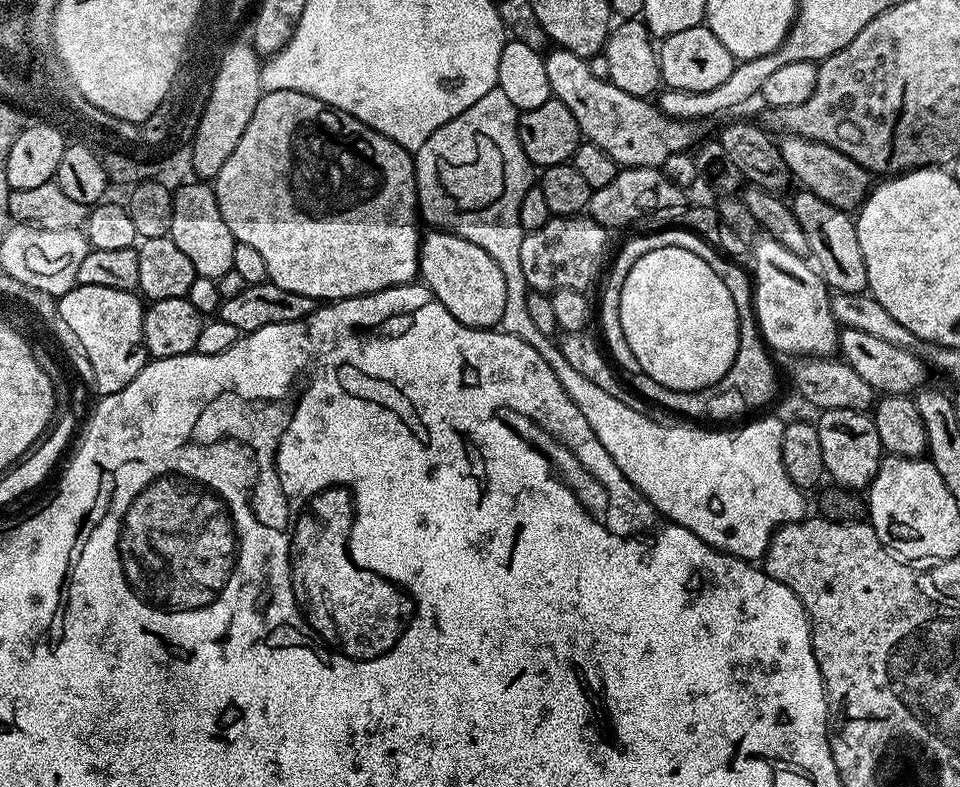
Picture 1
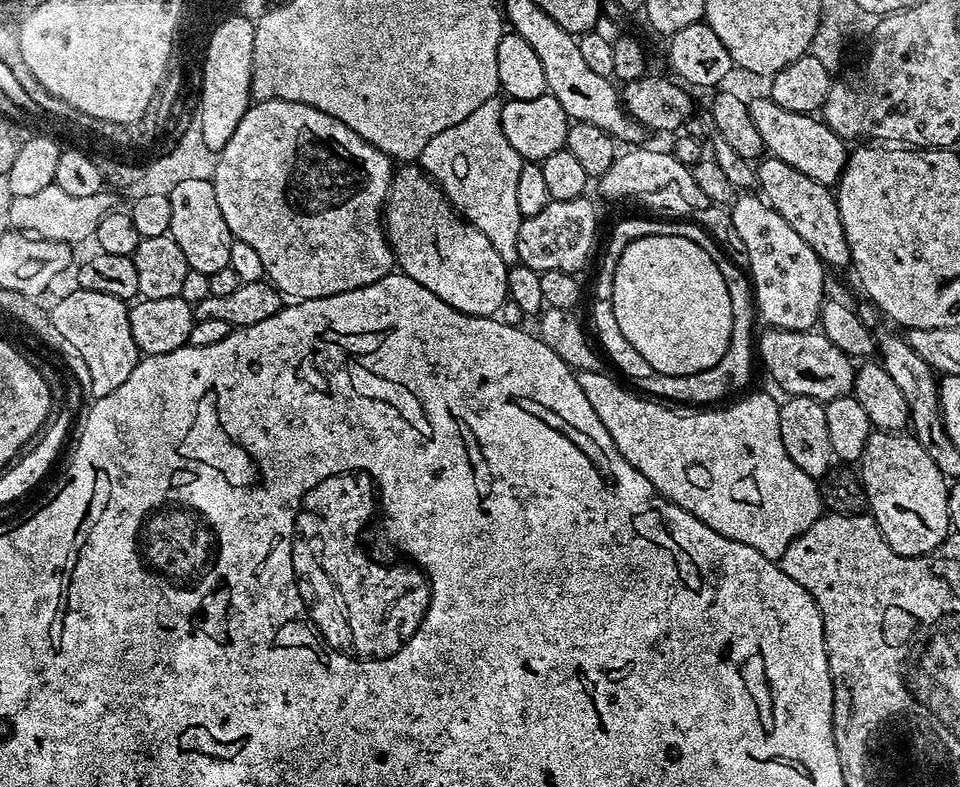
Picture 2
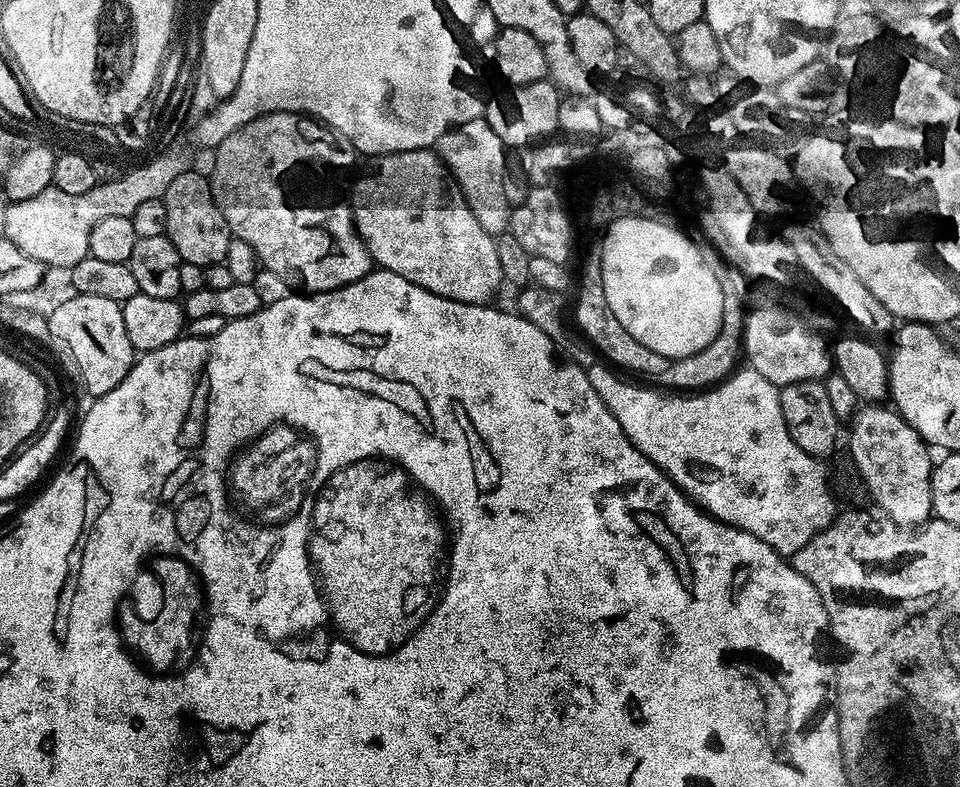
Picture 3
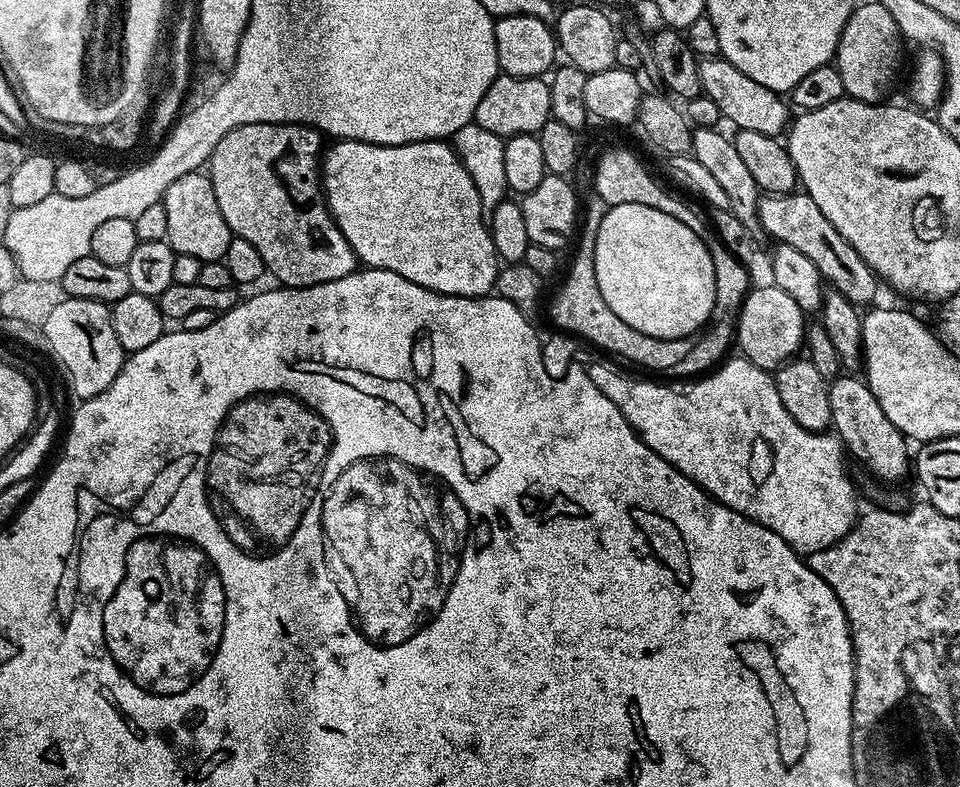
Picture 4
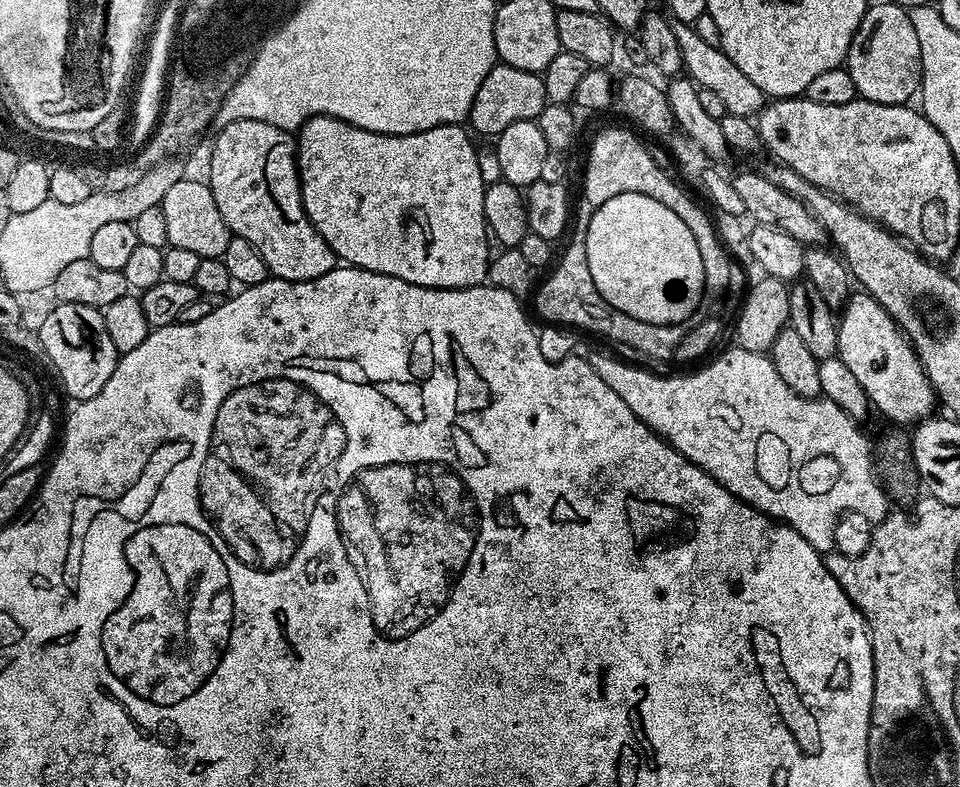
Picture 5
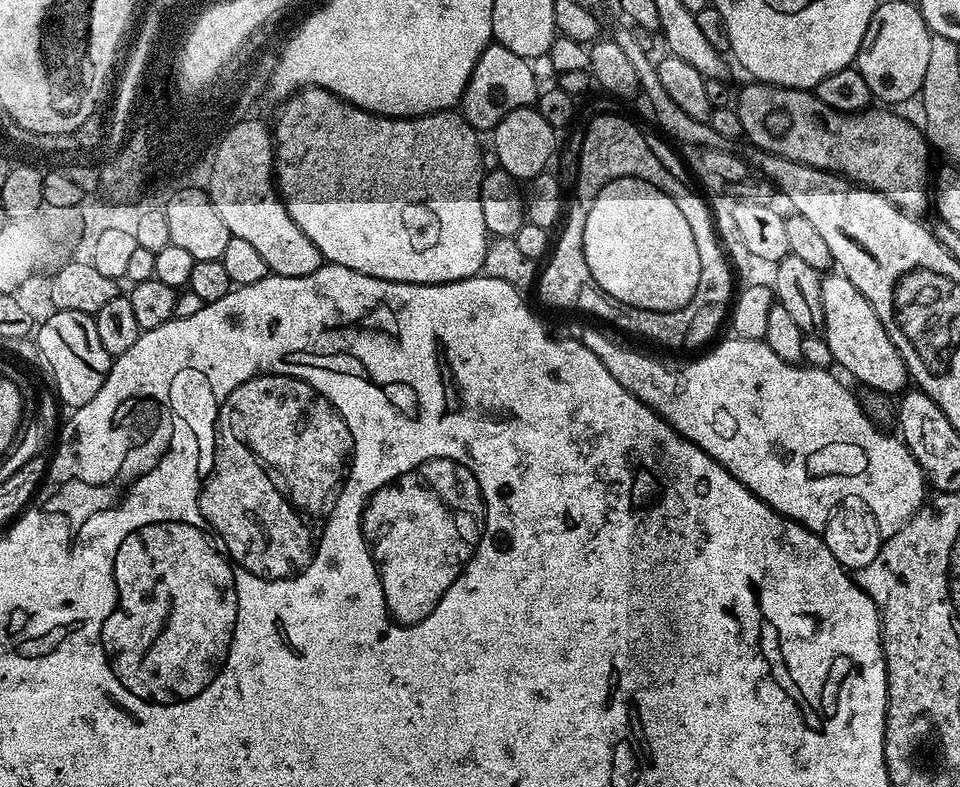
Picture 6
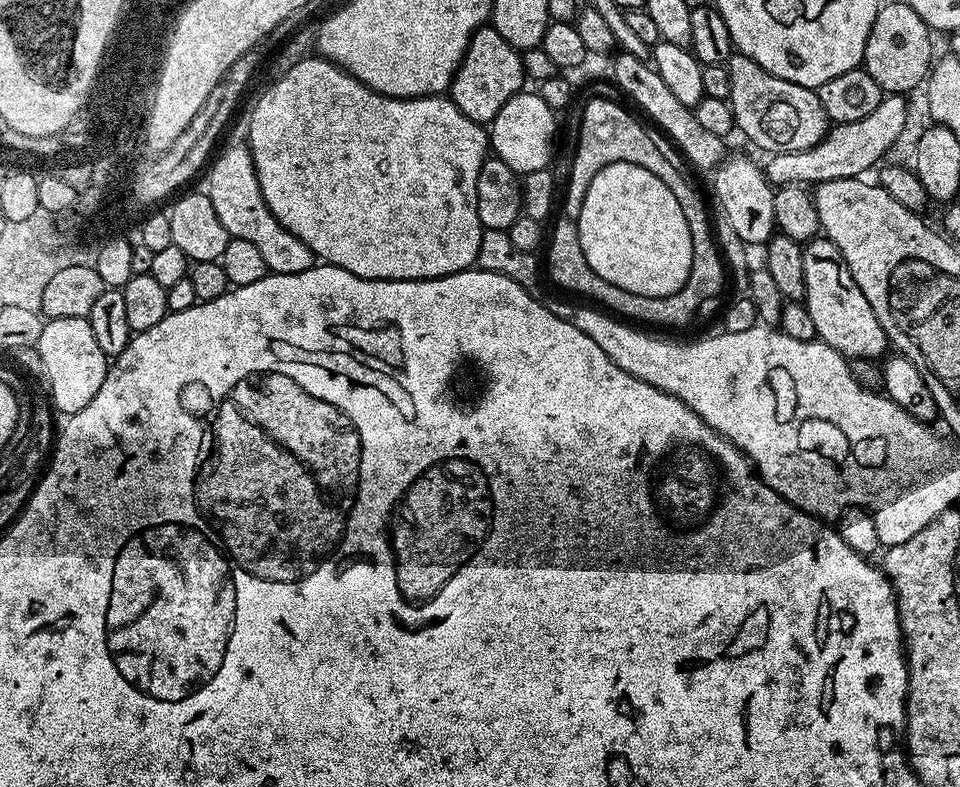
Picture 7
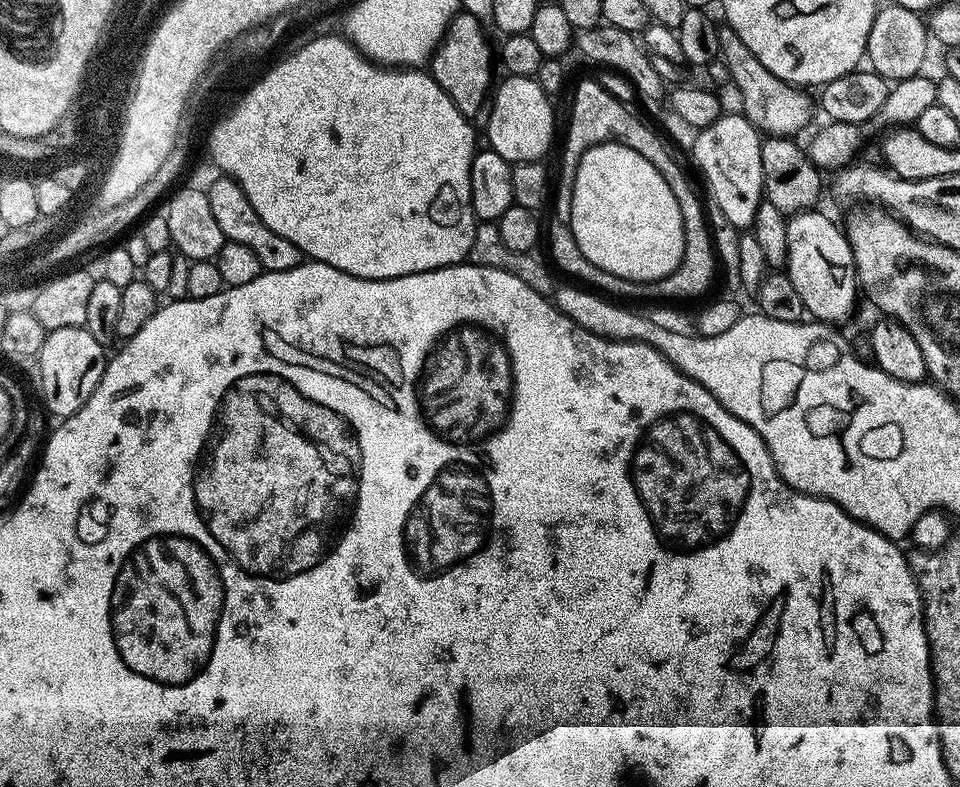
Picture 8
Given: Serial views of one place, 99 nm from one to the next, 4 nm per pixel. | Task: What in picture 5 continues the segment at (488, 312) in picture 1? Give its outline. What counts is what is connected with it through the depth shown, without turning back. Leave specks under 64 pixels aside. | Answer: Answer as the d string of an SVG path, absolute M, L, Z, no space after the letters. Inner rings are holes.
M311 116L298 129L296 136L296 167L300 170L300 193L308 221L322 234L330 250L336 253L337 261L354 268L365 268L378 274L402 278L423 288L475 288L485 283L488 275L490 233L484 222L485 183L482 170L478 170L480 152L472 145L473 137L464 124L434 126L434 130L422 130L418 134L387 136L374 134L370 130L355 128L353 124L342 122L329 116Z

